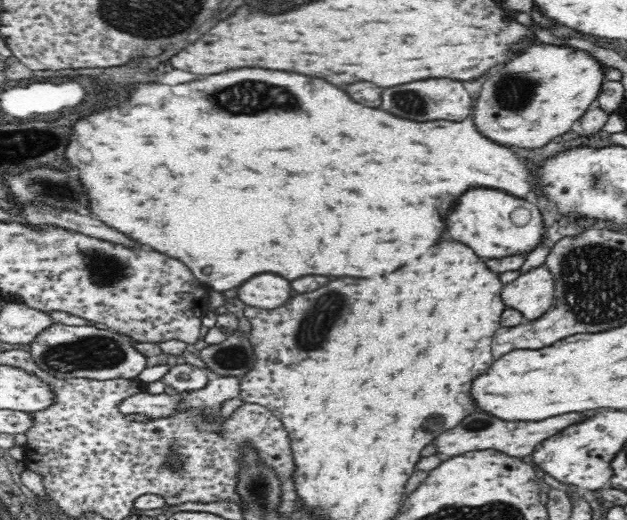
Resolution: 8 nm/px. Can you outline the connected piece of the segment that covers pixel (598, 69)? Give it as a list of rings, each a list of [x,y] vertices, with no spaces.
[[[528,46],[502,66],[494,66],[482,82],[474,106],[474,124],[490,140],[518,148],[540,148],[571,130],[600,94],[611,67],[586,50],[568,46]]]

